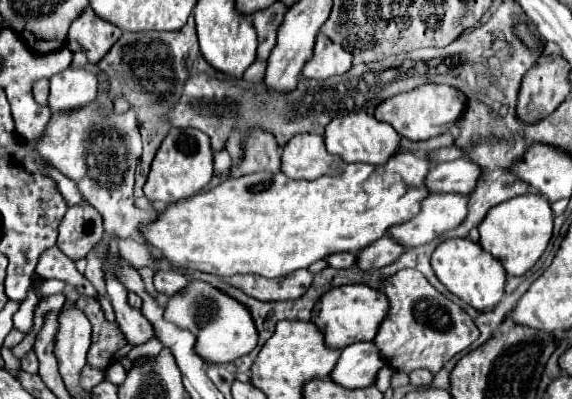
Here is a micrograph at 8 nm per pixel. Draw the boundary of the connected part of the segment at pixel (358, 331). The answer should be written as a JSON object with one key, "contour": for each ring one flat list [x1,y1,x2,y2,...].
{"contour":[[342,285,342,287,330,289,316,303,312,321,324,333,328,347,344,349,348,343,338,343,338,341,354,341,354,343,372,341,388,311,390,311,388,297,380,289,372,289,368,285]]}

